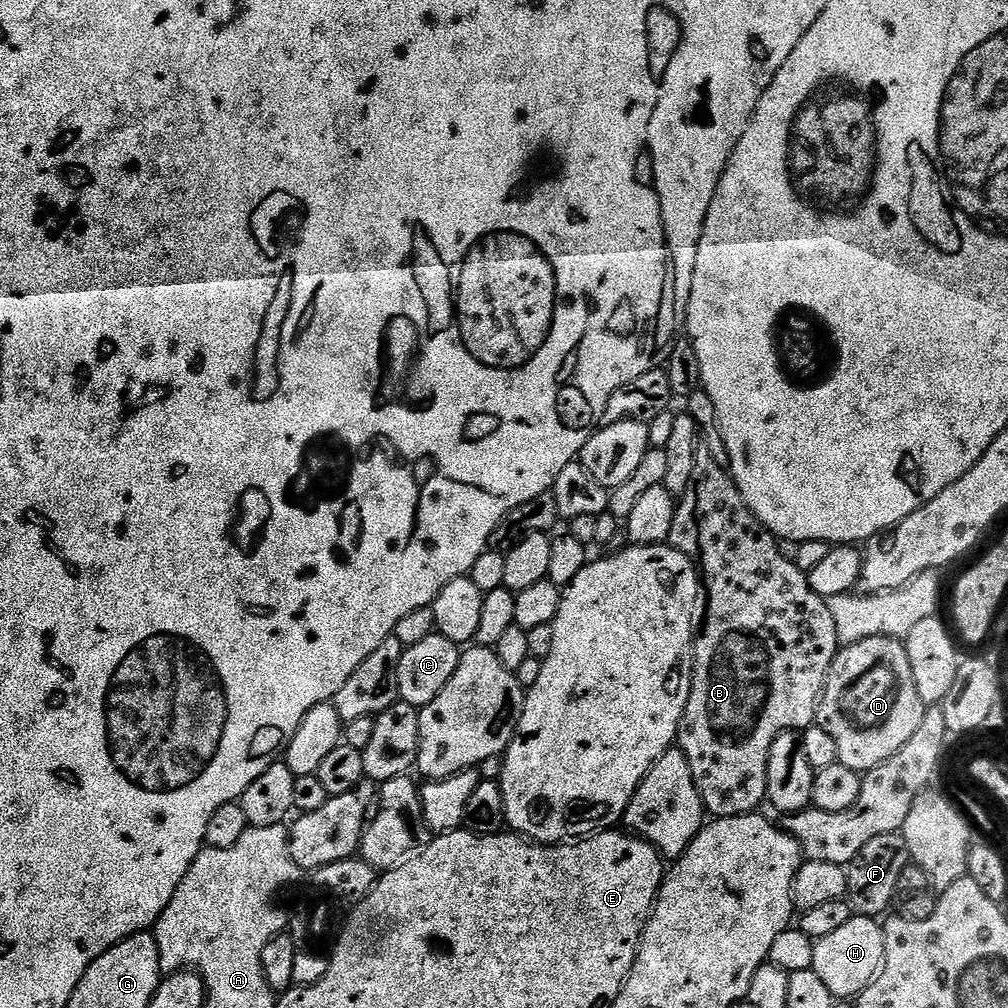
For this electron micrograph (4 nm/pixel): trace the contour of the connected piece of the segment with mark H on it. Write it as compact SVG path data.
M853 915L846 926L834 930L834 934L826 934L826 938L815 941L813 970L826 982L833 998L848 996L855 998L867 990L884 968L886 958L886 942L884 929L871 916Z

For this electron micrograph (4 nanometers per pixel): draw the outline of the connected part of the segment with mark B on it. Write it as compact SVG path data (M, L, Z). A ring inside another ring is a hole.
M707 447L696 449L694 475L690 477L690 486L686 486L683 496L679 497L674 514L674 526L668 535L671 547L686 554L696 566L700 574L703 591L708 596L708 617L704 620L704 629L699 629L694 640L694 659L692 662L692 689L690 698L684 707L684 717L680 719L678 746L686 754L690 762L690 770L694 774L694 782L698 786L698 794L704 803L705 813L713 817L747 816L755 813L761 803L765 803L768 795L768 763L770 750L774 742L783 732L803 733L804 729L816 724L816 712L820 708L820 695L824 693L824 684L828 681L830 666L842 645L838 638L838 626L834 626L834 614L830 614L828 600L819 596L811 589L808 573L798 570L796 562L781 557L782 544L773 536L760 519L746 506L742 494L732 479L729 469L710 455Z

